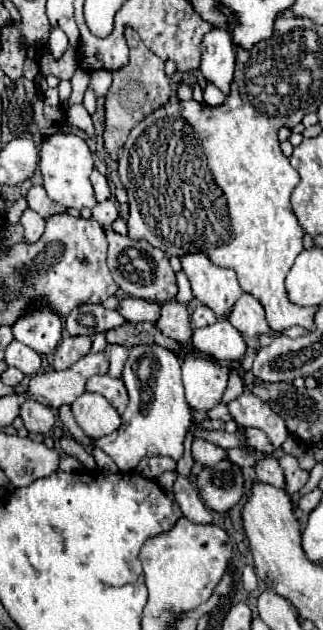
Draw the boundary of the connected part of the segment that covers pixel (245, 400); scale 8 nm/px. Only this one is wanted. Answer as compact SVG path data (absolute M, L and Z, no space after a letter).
M247 386L239 398L227 404L227 408L239 428L255 426L263 430L277 448L281 448L289 436L285 420L279 414L275 414L269 404L259 400Z

